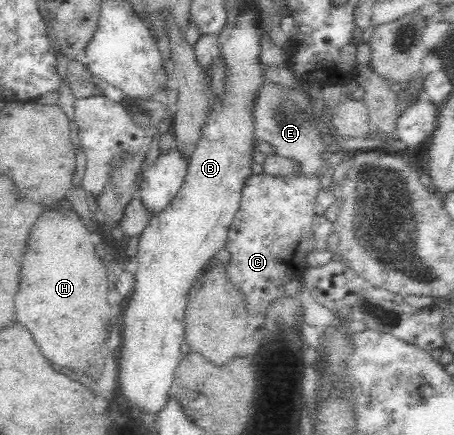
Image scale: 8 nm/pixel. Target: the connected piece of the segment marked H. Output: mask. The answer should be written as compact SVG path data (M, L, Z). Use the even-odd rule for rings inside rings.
M46 208L28 236L28 250L20 266L20 286L16 292L16 320L30 328L34 340L38 340L38 346L42 348L42 354L56 366L88 372L88 376L98 376L104 368L100 346L104 346L102 338L106 330L106 320L114 316L115 312L113 296L106 279L108 270L96 254L94 246L92 233L72 208Z

